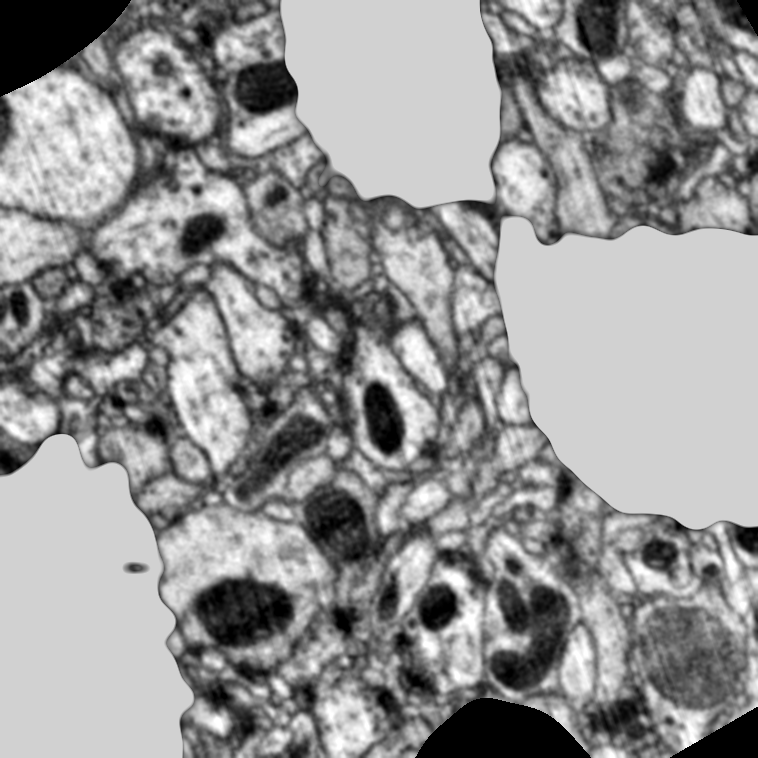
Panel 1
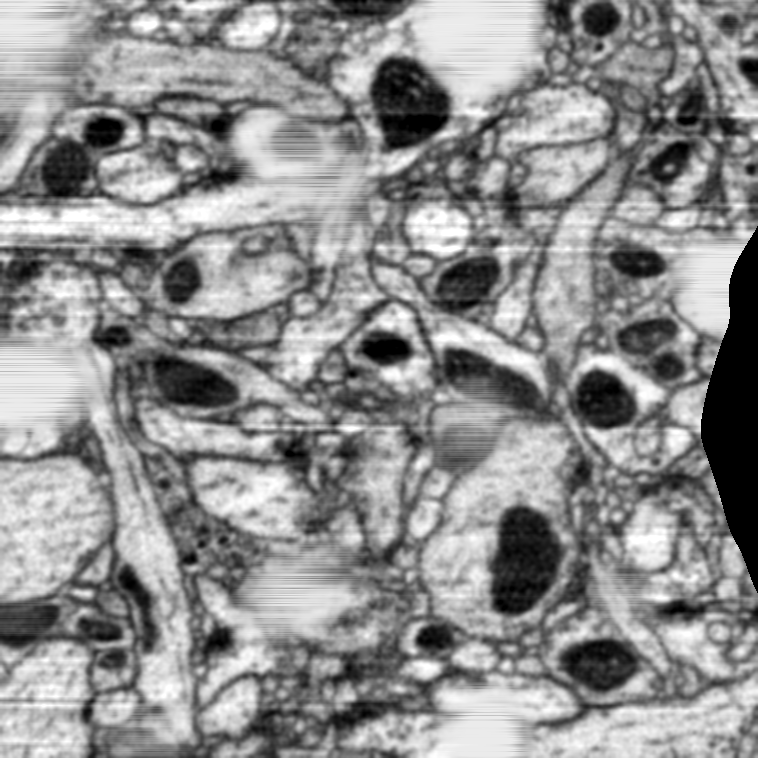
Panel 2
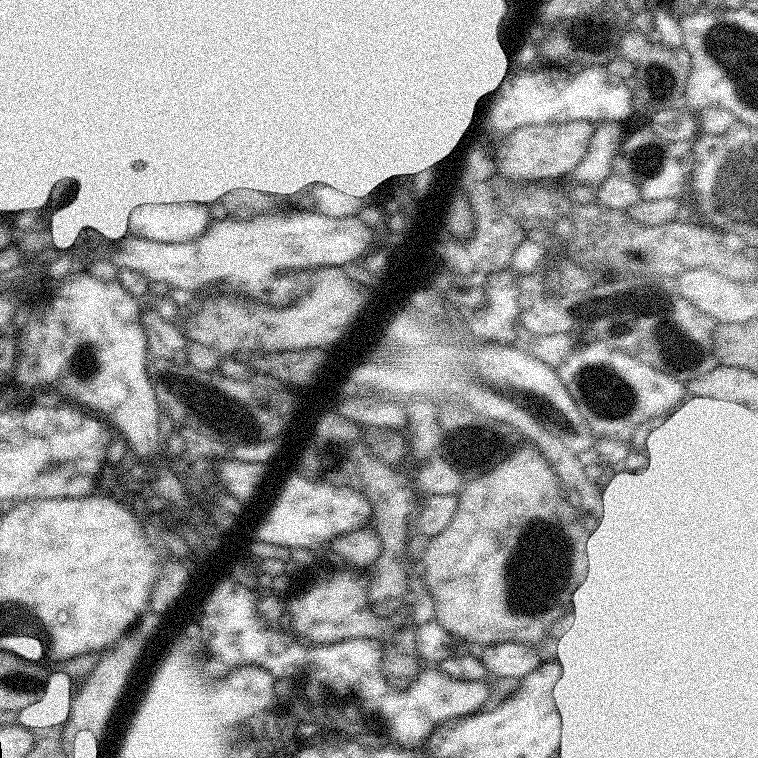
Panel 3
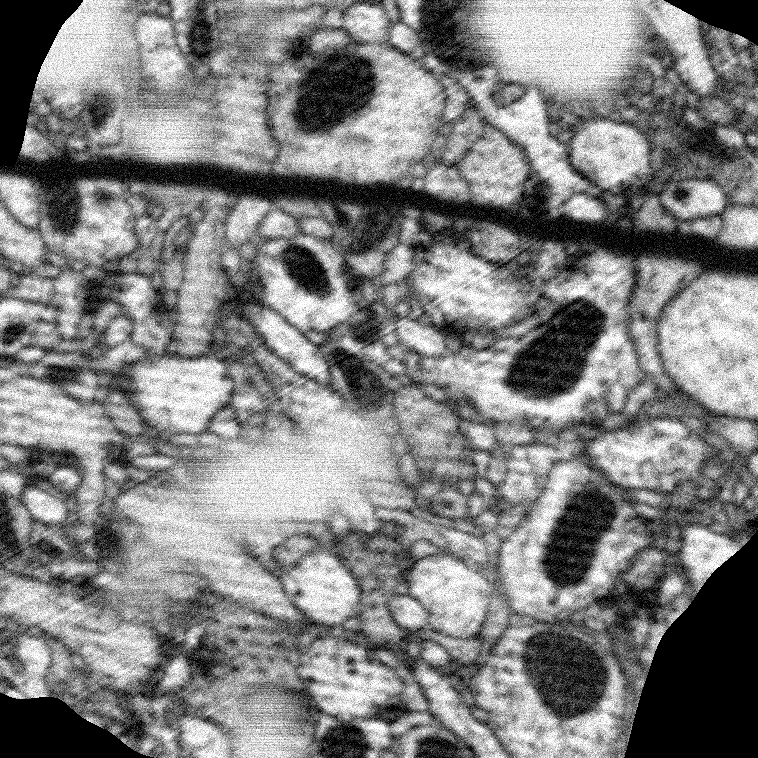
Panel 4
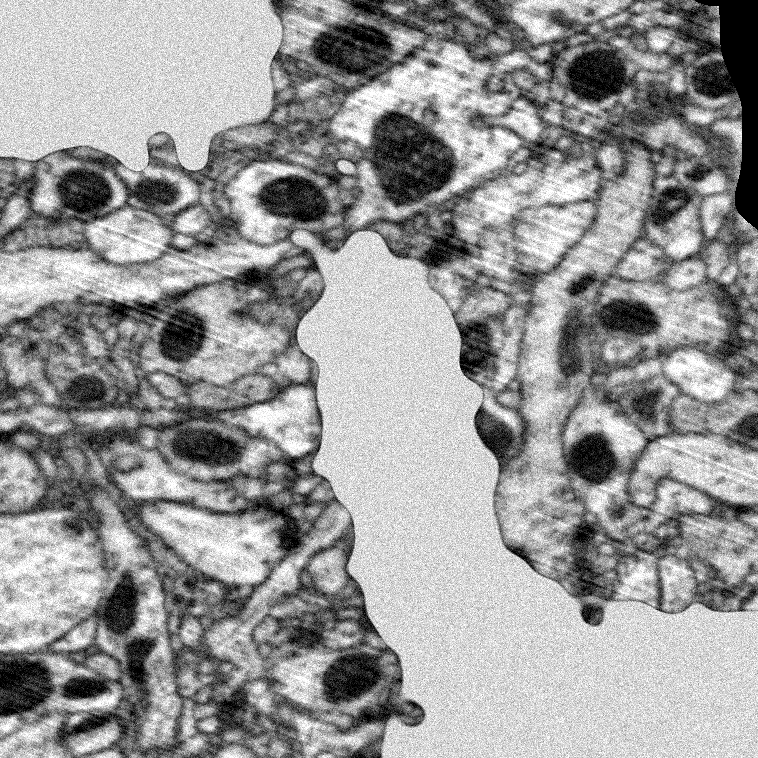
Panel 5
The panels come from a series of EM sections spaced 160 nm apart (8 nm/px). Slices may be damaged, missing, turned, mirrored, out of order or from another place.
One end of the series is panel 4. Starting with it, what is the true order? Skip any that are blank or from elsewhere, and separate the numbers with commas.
4, 1, 3, 2, 5

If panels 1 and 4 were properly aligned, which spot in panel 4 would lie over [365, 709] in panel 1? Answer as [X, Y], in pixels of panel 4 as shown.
[167, 88]

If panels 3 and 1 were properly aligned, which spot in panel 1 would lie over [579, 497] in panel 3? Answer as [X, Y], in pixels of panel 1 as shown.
[334, 620]

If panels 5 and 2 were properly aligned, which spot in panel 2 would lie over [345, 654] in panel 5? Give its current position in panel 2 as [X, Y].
[348, 596]

